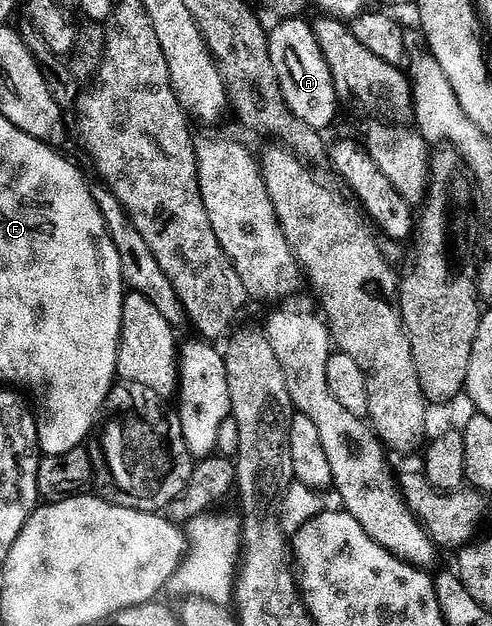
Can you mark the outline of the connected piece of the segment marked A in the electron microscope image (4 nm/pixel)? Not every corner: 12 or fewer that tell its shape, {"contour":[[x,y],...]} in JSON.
{"contour":[[305,19],[269,33],[287,107],[326,131],[339,86]]}

